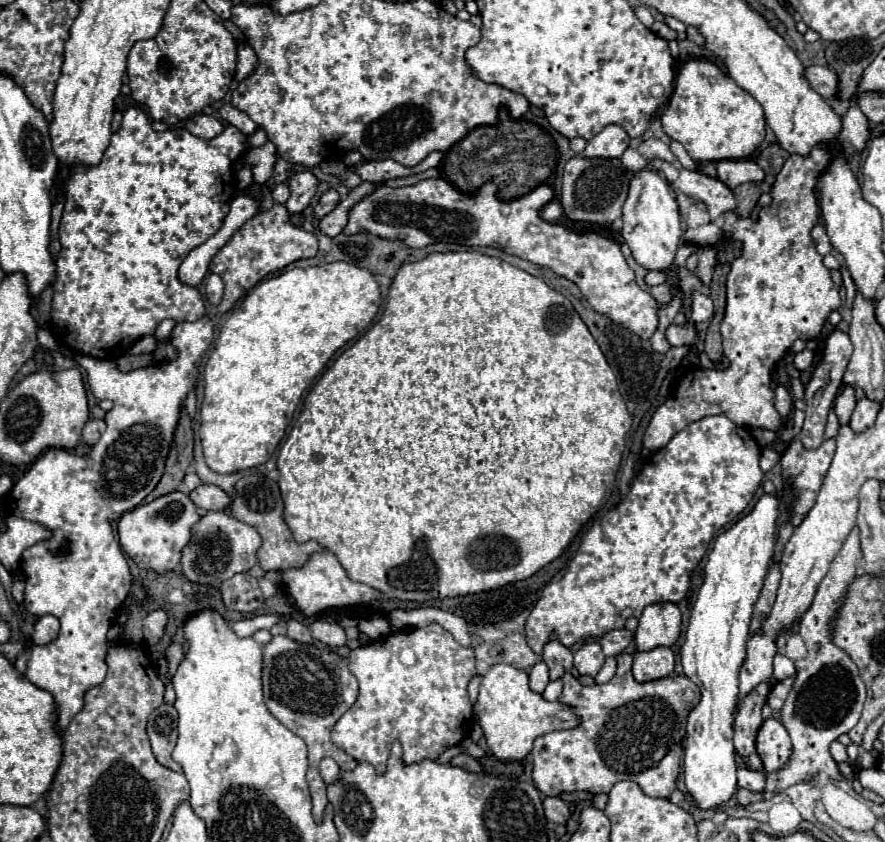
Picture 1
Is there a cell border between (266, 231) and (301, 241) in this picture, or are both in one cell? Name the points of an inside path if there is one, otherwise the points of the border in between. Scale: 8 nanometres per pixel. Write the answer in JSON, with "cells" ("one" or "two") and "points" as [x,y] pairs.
{"cells":"one","points":[[286,236]]}

